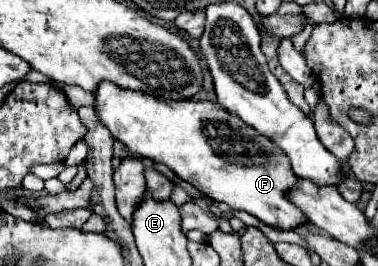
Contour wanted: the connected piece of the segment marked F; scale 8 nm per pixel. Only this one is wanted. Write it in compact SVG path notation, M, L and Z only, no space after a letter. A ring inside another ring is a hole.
M104 81L96 93L96 111L110 133L134 155L164 163L206 197L226 203L236 211L246 211L262 223L282 231L296 229L308 221L286 197L298 183L286 153L272 139L248 127L238 115L228 113L218 103L194 99L164 101L148 93L118 89L118 85ZM212 131L214 149L206 137L212 135Z

